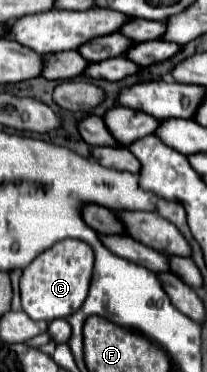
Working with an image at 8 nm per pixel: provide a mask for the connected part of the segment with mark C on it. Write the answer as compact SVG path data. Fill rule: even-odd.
M65 239L55 243L51 249L41 253L37 259L33 259L31 265L23 269L21 275L23 311L33 321L41 321L41 319L53 321L59 317L69 317L71 313L79 311L89 291L93 263L95 263L95 255L89 243L79 239Z

